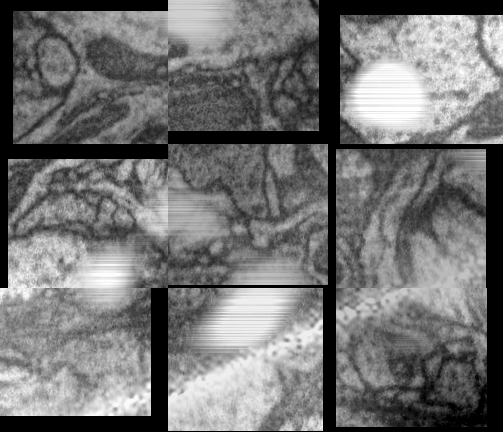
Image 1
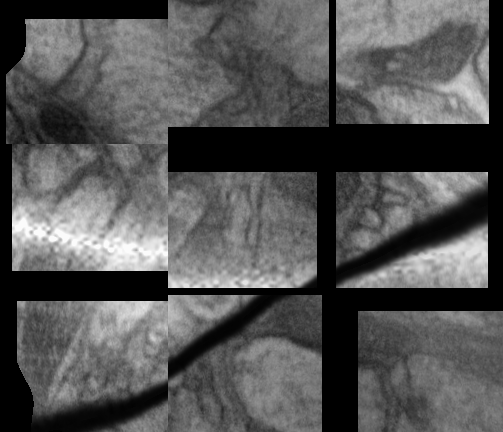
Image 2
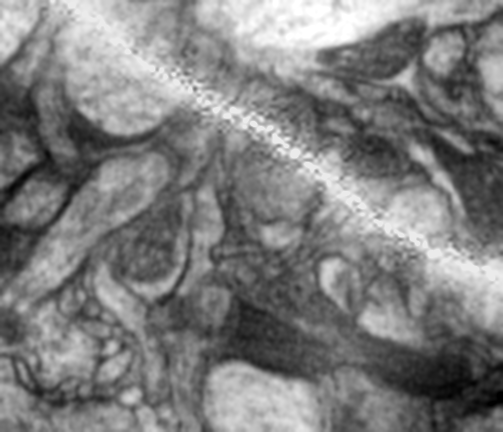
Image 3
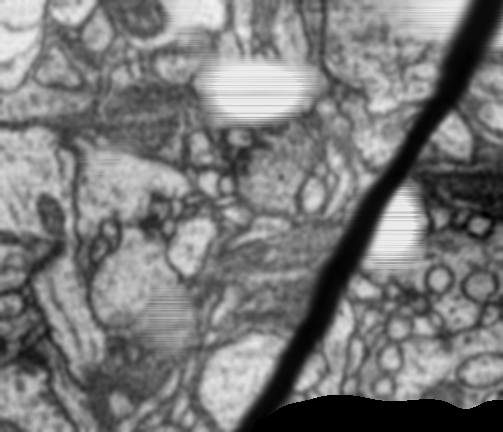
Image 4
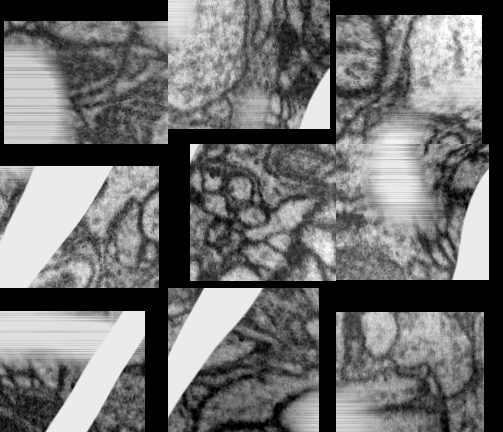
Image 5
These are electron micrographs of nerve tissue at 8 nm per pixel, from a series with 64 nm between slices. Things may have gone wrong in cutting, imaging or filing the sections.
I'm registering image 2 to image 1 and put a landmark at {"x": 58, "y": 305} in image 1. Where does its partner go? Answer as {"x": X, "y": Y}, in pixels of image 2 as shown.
{"x": 490, "y": 329}

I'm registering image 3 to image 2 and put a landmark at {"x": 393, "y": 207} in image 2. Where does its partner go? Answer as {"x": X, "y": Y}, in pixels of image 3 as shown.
{"x": 330, "y": 151}

